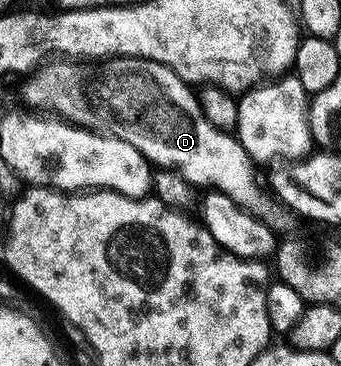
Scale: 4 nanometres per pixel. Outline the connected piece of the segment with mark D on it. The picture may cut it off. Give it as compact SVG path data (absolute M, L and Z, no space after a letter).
M109 57L103 62L104 81L96 85L95 105L88 94L88 80L91 79L92 73L84 66L87 64L77 63L72 59L57 61L60 61L57 65L41 64L28 77L33 76L24 89L24 97L33 105L33 110L49 109L52 112L49 114L77 127L87 127L130 143L130 147L138 150L153 166L181 173L194 187L208 185L204 187L224 193L235 205L247 209L253 217L261 218L273 231L281 231L280 229L286 228L294 220L293 214L287 208L276 209L277 202L274 197L272 202L271 195L260 190L260 185L256 182L257 166L242 147L242 143L233 134L218 131L208 122L206 115L200 110L199 96L190 88L189 82L183 81L173 69L145 57Z

